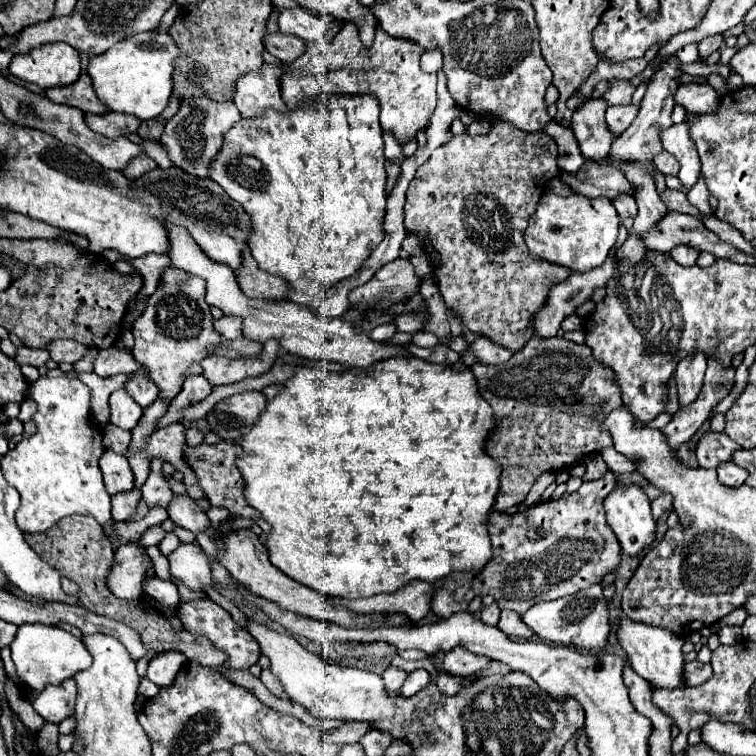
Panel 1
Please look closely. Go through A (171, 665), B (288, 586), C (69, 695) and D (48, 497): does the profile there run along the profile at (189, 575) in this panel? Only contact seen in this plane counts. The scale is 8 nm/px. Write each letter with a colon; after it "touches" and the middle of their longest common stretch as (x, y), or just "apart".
A: apart
B: touches (202, 549)
C: apart
D: apart

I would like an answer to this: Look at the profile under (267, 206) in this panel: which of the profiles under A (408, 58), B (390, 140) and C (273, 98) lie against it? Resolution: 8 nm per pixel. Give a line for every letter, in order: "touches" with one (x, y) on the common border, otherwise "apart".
A: touches (363, 93)
B: touches (383, 145)
C: touches (263, 111)

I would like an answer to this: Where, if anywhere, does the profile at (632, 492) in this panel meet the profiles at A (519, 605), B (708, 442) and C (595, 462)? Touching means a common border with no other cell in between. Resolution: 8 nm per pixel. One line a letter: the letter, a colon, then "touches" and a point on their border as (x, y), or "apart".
A: touches (607, 522)
B: apart
C: apart

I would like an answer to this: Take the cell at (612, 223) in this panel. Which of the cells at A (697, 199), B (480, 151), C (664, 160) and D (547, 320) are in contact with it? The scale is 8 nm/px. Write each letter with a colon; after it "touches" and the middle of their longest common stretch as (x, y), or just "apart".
A: apart
B: touches (543, 258)
C: apart
D: touches (593, 268)

